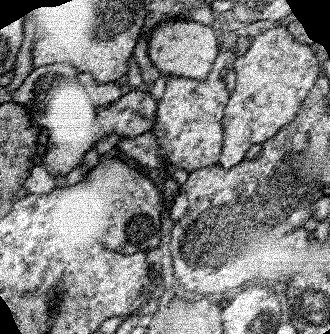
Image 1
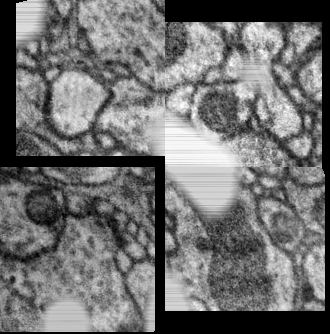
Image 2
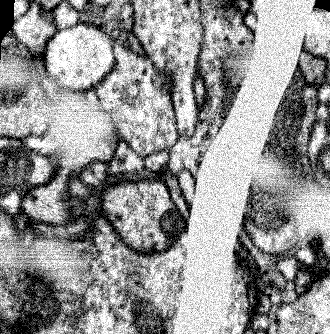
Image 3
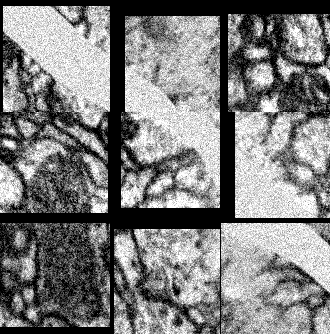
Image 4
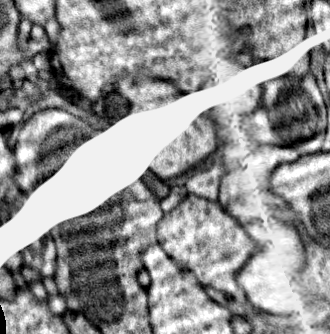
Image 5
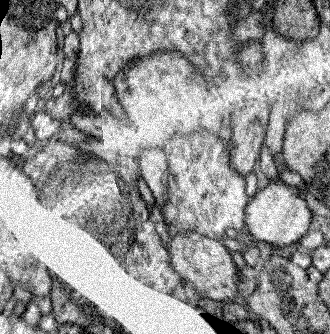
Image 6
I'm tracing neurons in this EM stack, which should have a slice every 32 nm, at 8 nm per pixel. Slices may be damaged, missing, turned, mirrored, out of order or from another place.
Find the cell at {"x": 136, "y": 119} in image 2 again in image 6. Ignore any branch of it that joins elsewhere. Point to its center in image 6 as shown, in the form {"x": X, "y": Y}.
{"x": 202, "y": 196}

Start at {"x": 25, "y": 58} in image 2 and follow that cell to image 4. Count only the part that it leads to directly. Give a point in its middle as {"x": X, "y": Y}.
{"x": 291, "y": 293}

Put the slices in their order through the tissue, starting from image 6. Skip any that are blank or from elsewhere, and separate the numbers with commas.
6, 4, 3, 5, 1, 2

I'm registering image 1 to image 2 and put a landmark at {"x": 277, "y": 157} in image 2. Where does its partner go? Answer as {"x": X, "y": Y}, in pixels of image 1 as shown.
{"x": 23, "y": 163}

